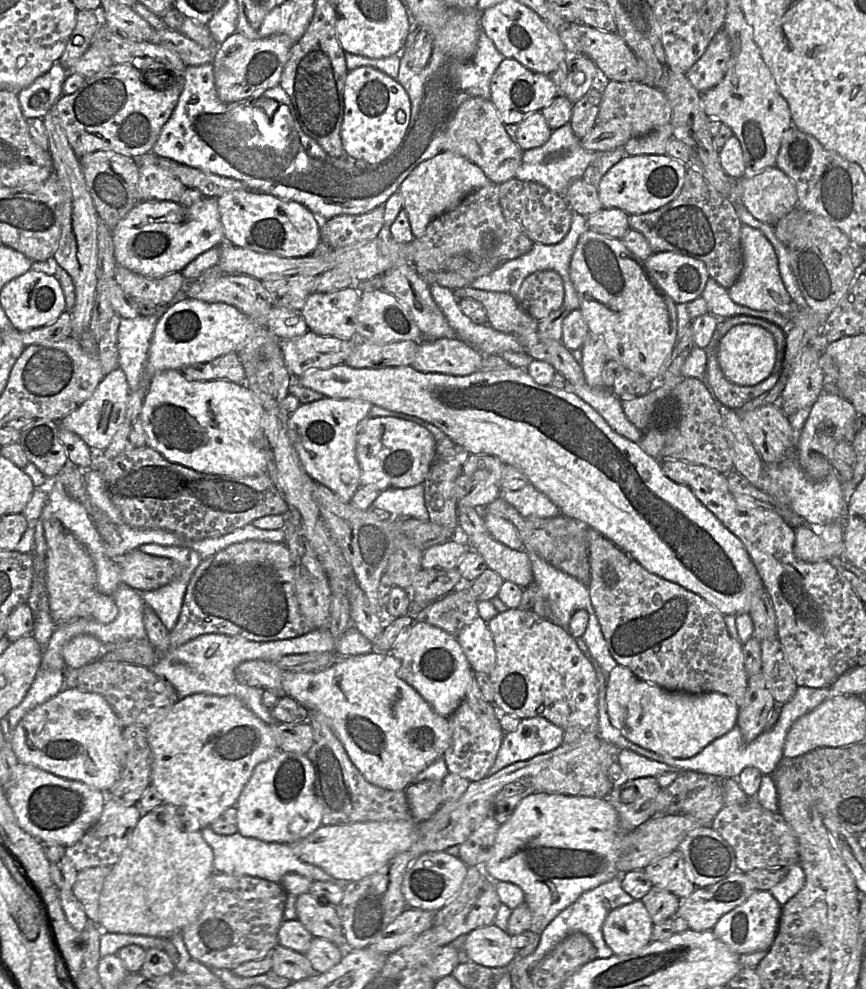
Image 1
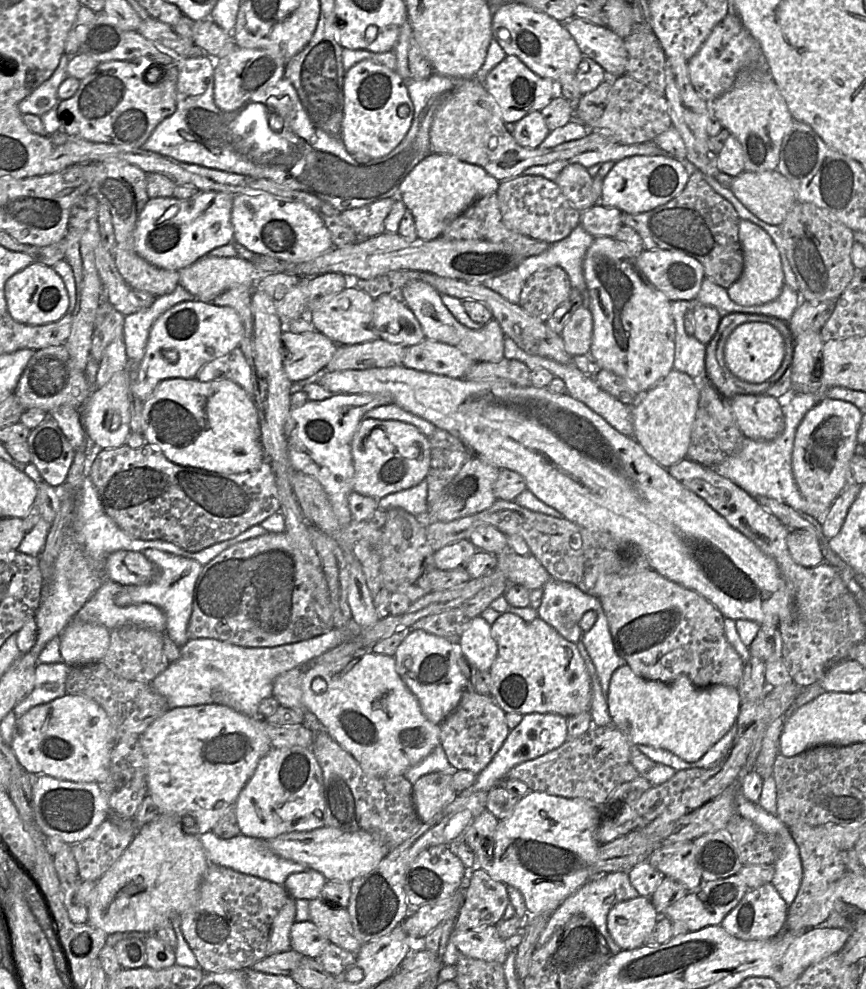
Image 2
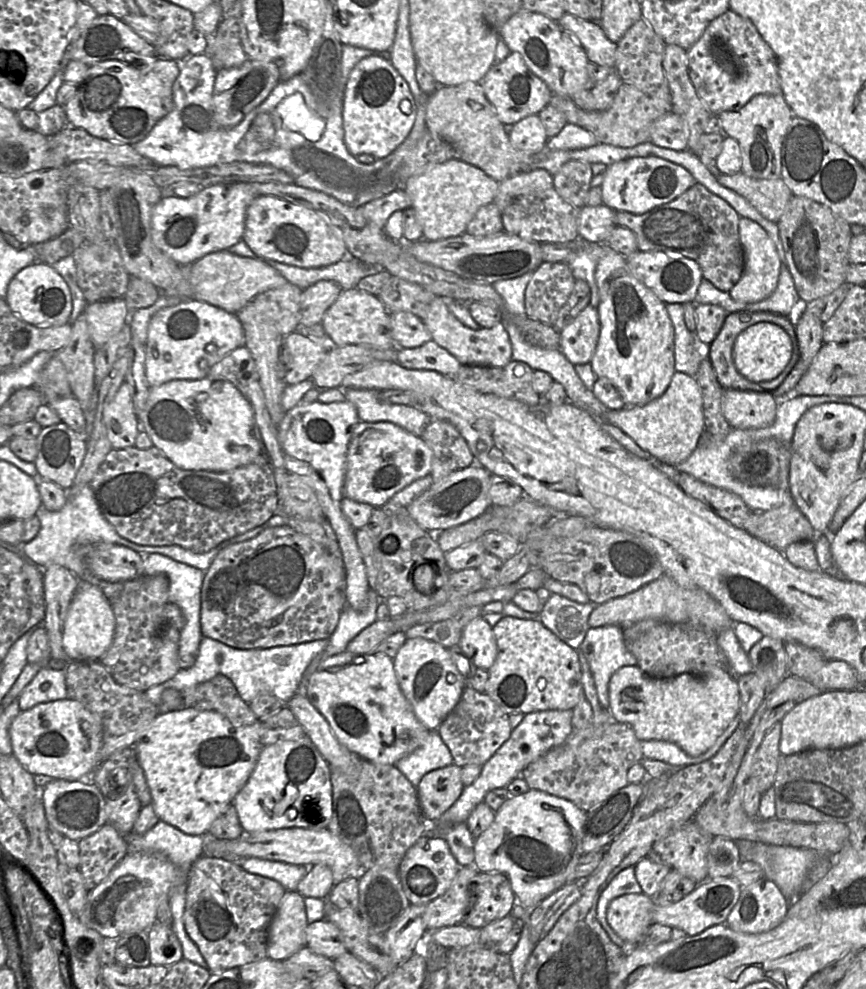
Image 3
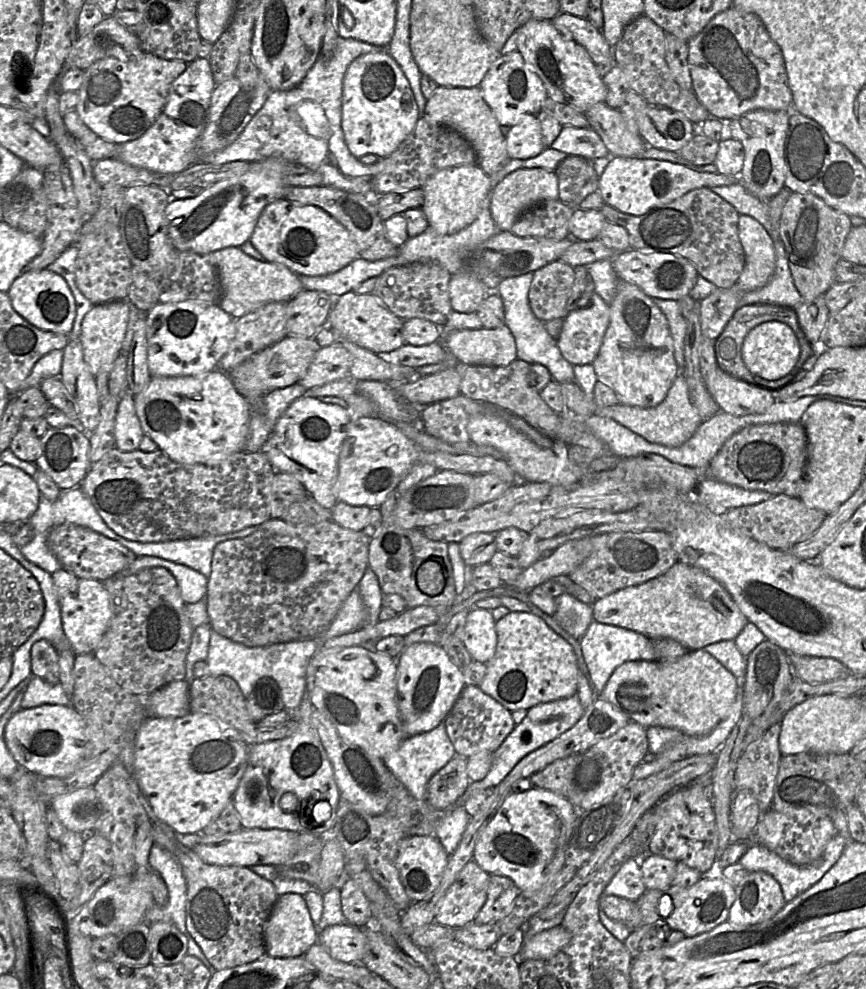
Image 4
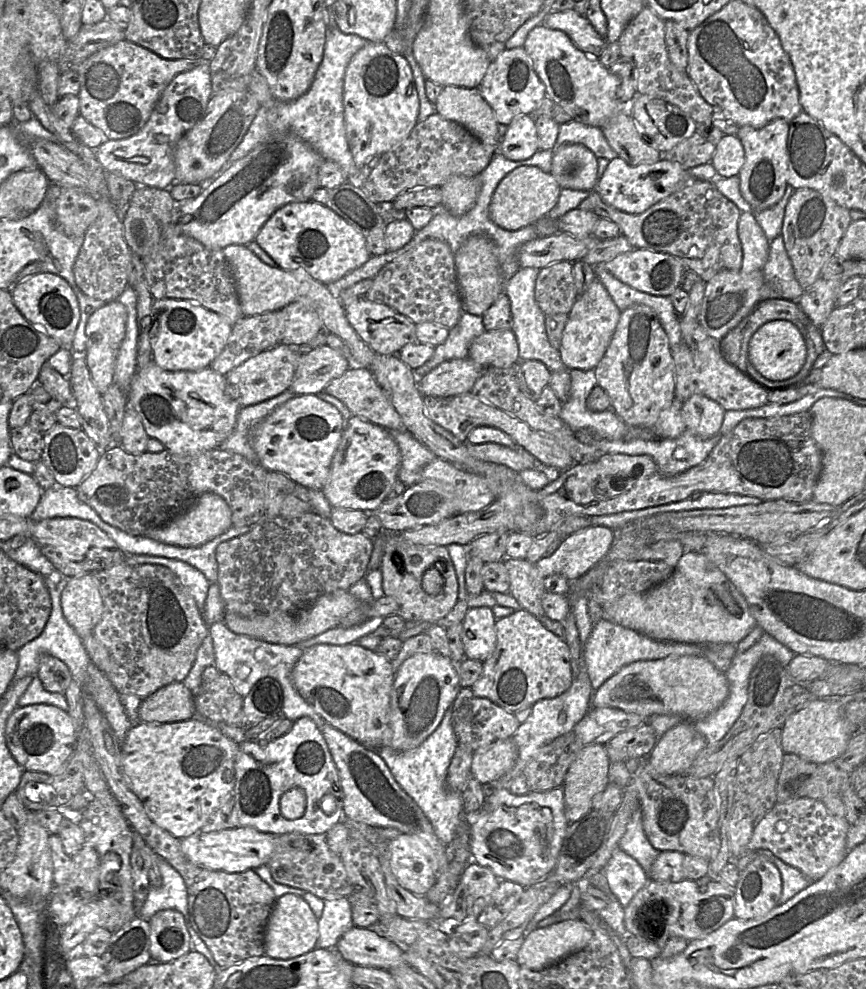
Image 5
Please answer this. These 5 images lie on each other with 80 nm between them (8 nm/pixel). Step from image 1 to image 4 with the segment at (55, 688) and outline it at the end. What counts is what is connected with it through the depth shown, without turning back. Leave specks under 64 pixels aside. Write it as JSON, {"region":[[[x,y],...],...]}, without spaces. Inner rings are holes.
{"region":[[[33,676],[25,690],[21,708],[28,709],[40,705],[69,704],[70,699],[65,693],[61,683],[50,684],[40,677]]]}

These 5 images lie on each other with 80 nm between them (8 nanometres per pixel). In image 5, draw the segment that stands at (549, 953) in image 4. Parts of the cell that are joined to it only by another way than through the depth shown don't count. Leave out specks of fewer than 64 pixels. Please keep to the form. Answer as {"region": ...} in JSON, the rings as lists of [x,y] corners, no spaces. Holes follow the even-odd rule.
{"region":[[[579,919],[537,927],[525,938],[517,962],[530,970],[542,970],[583,949],[591,938],[590,928]]]}

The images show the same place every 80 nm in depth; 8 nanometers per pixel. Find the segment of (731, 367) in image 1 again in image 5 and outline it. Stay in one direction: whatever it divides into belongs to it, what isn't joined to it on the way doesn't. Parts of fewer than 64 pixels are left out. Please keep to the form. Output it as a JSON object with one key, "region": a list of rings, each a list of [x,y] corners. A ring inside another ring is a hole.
{"region":[[[788,320],[770,321],[759,327],[752,335],[748,345],[748,359],[754,369],[767,380],[787,380],[795,376],[805,362],[805,341],[792,322]]]}

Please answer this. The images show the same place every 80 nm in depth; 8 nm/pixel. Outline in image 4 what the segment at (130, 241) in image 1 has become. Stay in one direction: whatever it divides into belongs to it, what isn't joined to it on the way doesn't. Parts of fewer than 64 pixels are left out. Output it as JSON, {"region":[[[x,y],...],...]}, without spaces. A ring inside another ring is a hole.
{"region":[[[276,157],[253,161],[245,173],[203,188],[194,198],[171,200],[165,208],[165,219],[167,234],[174,248],[177,251],[192,251],[203,255],[227,247],[240,247],[249,241],[265,207],[276,200],[285,199],[288,186],[283,182],[284,162],[288,161]]]}

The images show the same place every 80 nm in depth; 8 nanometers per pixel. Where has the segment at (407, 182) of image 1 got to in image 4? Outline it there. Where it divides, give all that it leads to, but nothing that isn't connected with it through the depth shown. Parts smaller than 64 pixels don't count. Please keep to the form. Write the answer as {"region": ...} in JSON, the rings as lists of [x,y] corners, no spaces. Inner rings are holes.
{"region":[[[462,165],[438,171],[423,185],[424,202],[421,207],[429,227],[440,235],[459,232],[470,225],[478,216],[482,202],[492,192],[492,181],[476,165]]]}

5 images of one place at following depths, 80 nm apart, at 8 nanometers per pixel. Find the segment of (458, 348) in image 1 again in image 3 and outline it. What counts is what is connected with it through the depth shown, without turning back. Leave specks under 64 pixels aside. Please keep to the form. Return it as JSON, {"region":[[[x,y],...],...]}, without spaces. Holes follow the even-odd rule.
{"region":[[[432,340],[417,348],[399,349],[397,362],[408,369],[431,370],[448,377],[454,377],[462,365]]]}

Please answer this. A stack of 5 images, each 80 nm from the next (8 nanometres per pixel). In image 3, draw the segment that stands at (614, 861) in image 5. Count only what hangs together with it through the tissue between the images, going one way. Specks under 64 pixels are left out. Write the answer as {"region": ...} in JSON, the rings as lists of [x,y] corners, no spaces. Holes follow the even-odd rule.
{"region":[[[629,866],[620,871],[607,885],[607,887],[601,893],[597,902],[597,919],[603,929],[608,934],[609,938],[624,951],[629,951],[634,946],[624,941],[612,929],[605,921],[607,916],[607,908],[609,903],[622,895],[626,894],[639,894],[642,893],[641,886],[639,885],[636,876],[634,866]]]}

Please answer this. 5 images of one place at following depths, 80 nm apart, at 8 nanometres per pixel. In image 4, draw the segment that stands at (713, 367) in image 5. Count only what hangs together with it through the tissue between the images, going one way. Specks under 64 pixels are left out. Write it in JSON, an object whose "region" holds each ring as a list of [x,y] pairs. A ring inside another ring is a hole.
{"region":[[[718,366],[713,371],[706,372],[703,380],[720,410],[734,416],[762,414],[776,401],[772,390],[735,378]]]}

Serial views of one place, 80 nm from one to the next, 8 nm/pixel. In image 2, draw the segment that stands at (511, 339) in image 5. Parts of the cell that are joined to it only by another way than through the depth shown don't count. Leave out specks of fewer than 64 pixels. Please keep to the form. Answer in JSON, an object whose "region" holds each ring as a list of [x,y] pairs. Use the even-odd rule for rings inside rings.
{"region":[[[413,281],[401,289],[401,299],[419,321],[425,337],[429,340],[442,342],[456,347],[474,362],[499,362],[504,359],[505,334],[497,322],[492,319],[479,330],[472,330],[461,323],[451,314],[432,286],[423,281]]]}

